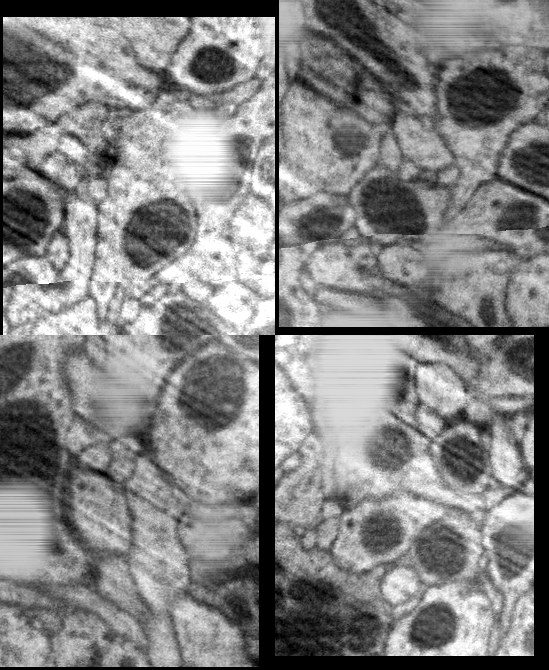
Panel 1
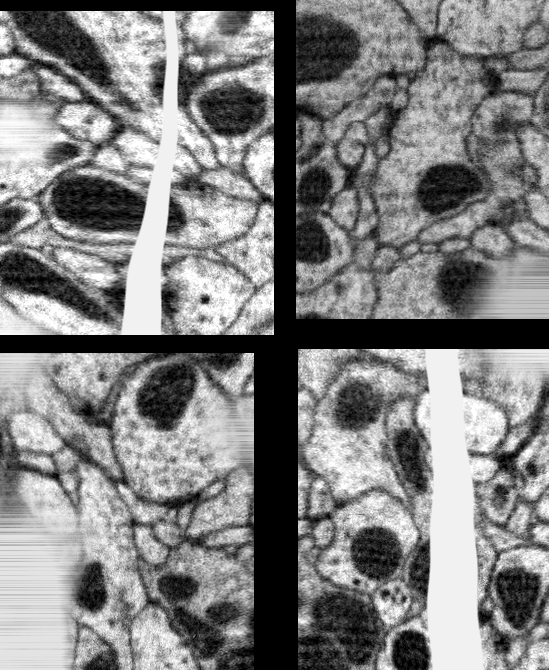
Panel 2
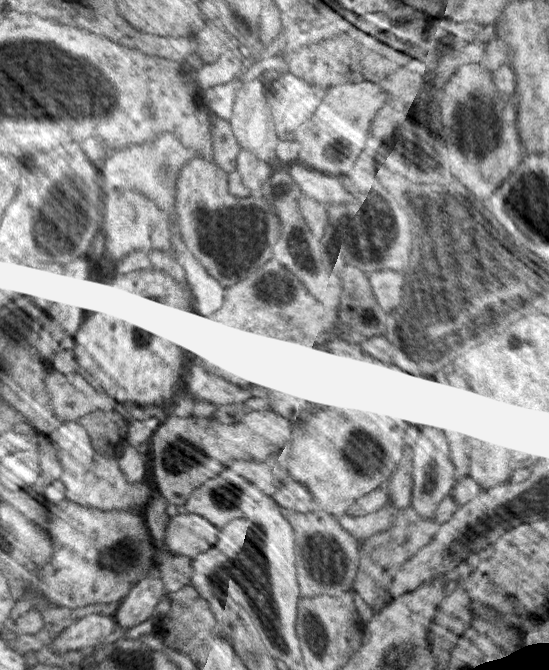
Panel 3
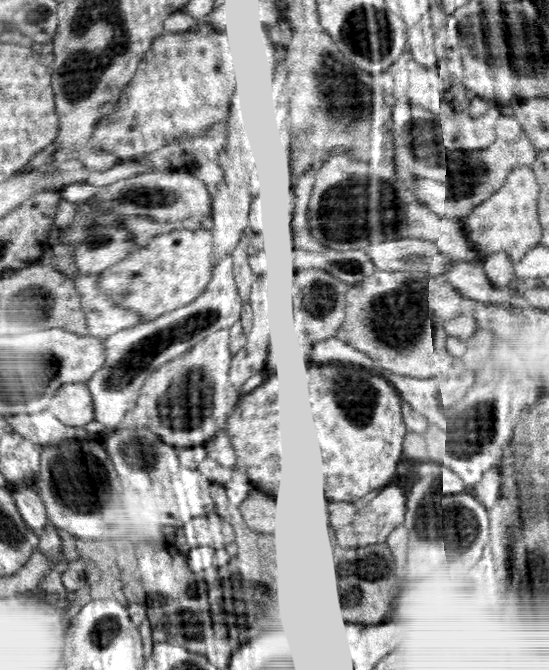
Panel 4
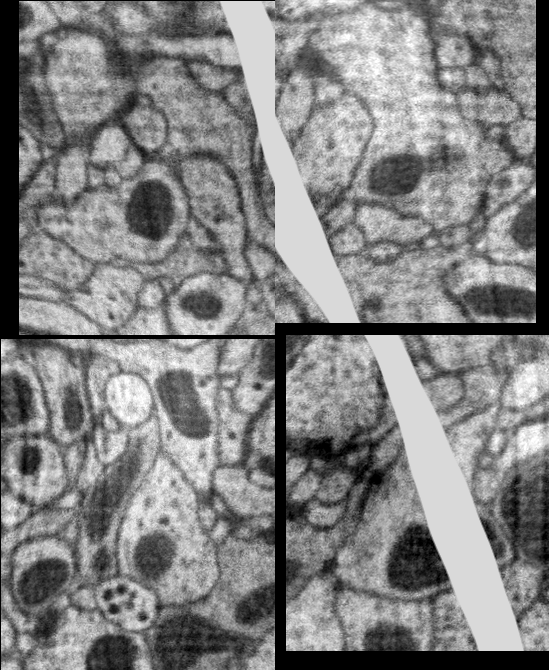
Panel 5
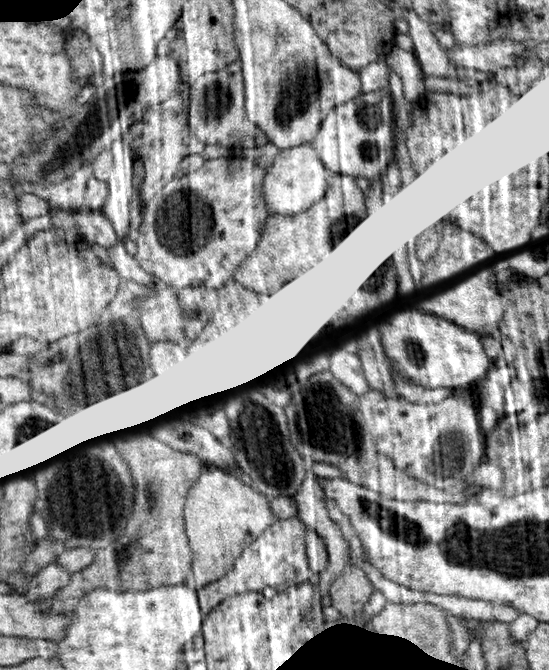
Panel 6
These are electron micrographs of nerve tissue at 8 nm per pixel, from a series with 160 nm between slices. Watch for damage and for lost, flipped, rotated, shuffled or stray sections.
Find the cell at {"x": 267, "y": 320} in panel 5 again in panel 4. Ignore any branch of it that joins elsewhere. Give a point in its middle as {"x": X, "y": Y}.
{"x": 183, "y": 405}

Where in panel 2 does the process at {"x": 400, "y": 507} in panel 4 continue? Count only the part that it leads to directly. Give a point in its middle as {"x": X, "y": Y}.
{"x": 145, "y": 541}

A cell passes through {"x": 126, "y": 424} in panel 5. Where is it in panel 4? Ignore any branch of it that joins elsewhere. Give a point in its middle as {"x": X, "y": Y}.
{"x": 72, "y": 405}

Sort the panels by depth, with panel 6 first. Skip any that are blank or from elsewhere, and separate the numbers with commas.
6, 3, 4, 1, 2, 5

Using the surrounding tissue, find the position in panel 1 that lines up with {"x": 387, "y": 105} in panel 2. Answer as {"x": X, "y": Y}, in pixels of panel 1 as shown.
{"x": 92, "y": 130}

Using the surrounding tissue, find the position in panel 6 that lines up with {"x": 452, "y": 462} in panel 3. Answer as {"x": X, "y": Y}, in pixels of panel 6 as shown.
{"x": 101, "y": 226}

